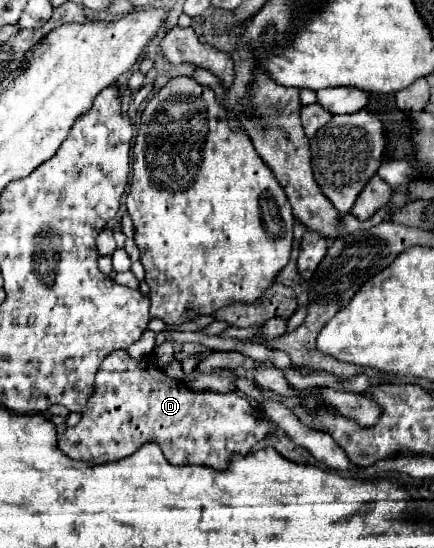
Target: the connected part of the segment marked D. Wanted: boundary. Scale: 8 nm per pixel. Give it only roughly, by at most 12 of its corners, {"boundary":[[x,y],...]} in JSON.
{"boundary":[[112,352],[72,460],[160,444],[172,464],[224,468],[268,436],[239,392],[190,392]]}

